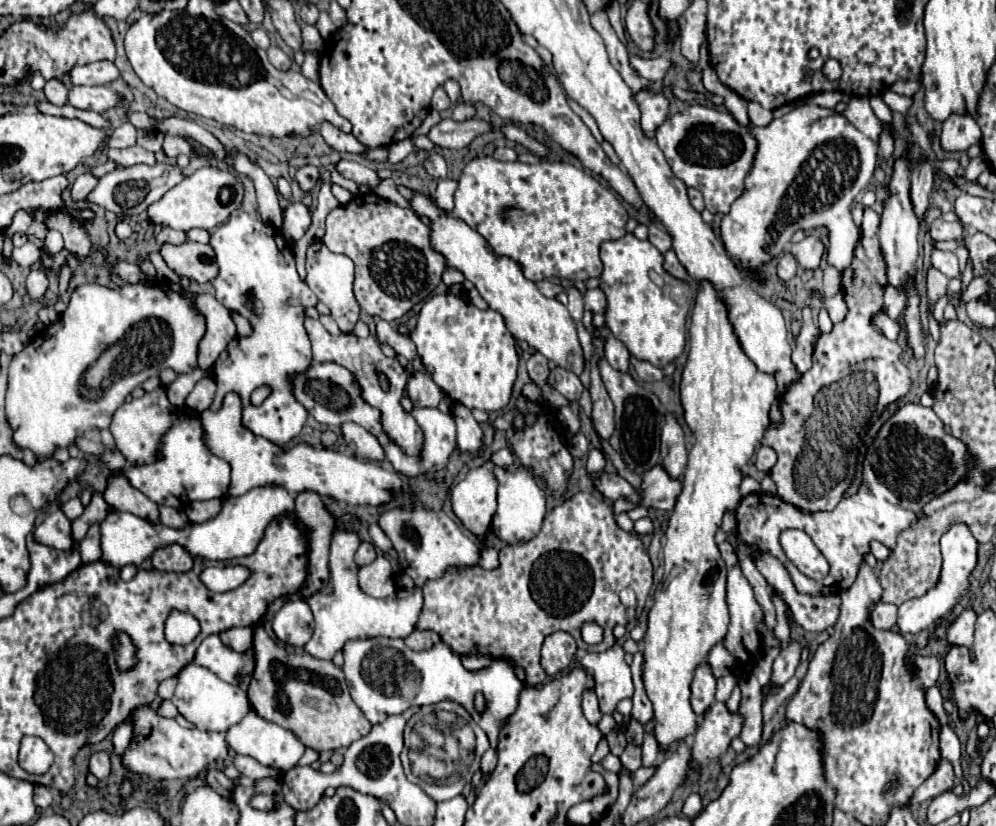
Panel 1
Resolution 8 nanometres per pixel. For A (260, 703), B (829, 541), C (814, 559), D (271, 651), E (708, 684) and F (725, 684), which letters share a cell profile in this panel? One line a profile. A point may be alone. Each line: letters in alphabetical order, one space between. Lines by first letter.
A D
B
C
E
F

